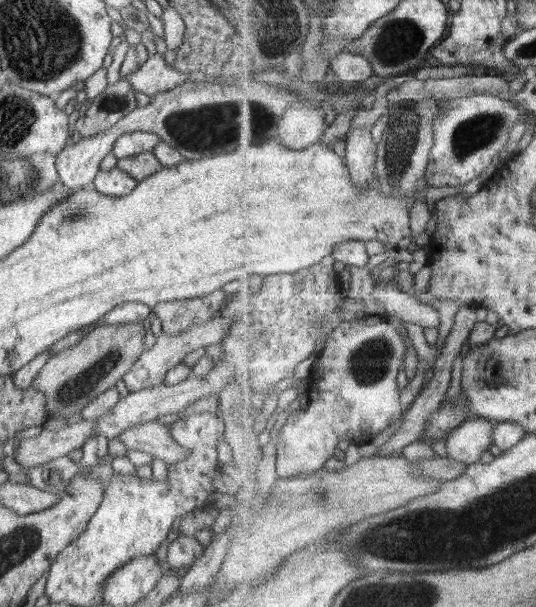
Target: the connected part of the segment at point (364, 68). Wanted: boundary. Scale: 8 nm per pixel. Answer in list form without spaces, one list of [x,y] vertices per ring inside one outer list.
[[[348,49],[335,57],[332,69],[340,81],[363,82],[378,74],[366,56],[350,52]]]

